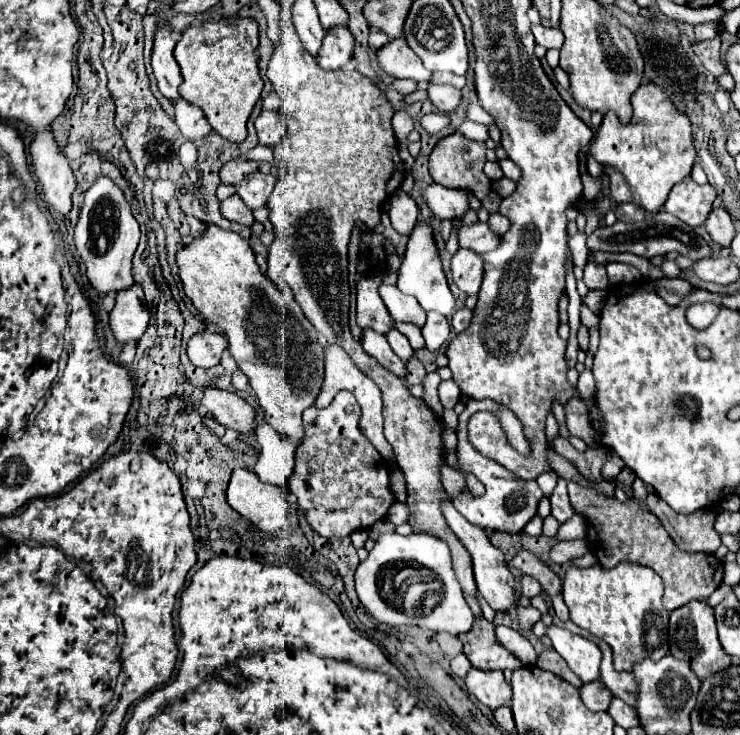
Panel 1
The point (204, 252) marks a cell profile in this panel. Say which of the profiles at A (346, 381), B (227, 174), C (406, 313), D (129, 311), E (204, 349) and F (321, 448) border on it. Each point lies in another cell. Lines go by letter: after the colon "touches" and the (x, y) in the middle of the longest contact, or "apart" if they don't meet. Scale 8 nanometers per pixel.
A: touches (323, 374)
B: apart
C: apart
D: apart
E: touches (226, 336)
F: touches (302, 421)

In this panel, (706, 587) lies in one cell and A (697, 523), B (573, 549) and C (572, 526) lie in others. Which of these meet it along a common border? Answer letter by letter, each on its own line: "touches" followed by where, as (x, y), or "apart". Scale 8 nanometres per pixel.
A: touches (671, 537)
B: touches (587, 544)
C: touches (585, 523)

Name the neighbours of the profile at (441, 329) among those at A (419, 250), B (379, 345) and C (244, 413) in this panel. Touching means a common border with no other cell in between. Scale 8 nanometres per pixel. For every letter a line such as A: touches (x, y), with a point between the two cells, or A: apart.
A: touches (439, 312)
B: apart
C: apart

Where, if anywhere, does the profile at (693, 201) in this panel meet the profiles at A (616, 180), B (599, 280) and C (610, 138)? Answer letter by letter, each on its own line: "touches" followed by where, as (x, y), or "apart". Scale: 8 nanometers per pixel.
A: apart
B: apart
C: touches (671, 189)

